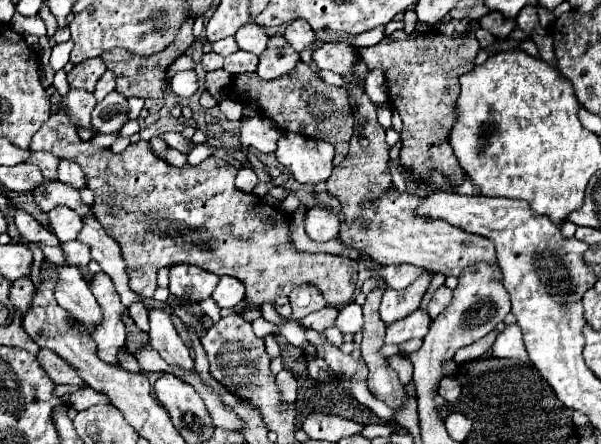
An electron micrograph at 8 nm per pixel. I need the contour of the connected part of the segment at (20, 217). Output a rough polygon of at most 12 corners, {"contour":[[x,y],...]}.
{"contour":[[16,210],[20,234],[38,244],[58,246],[48,232],[28,212]]}

